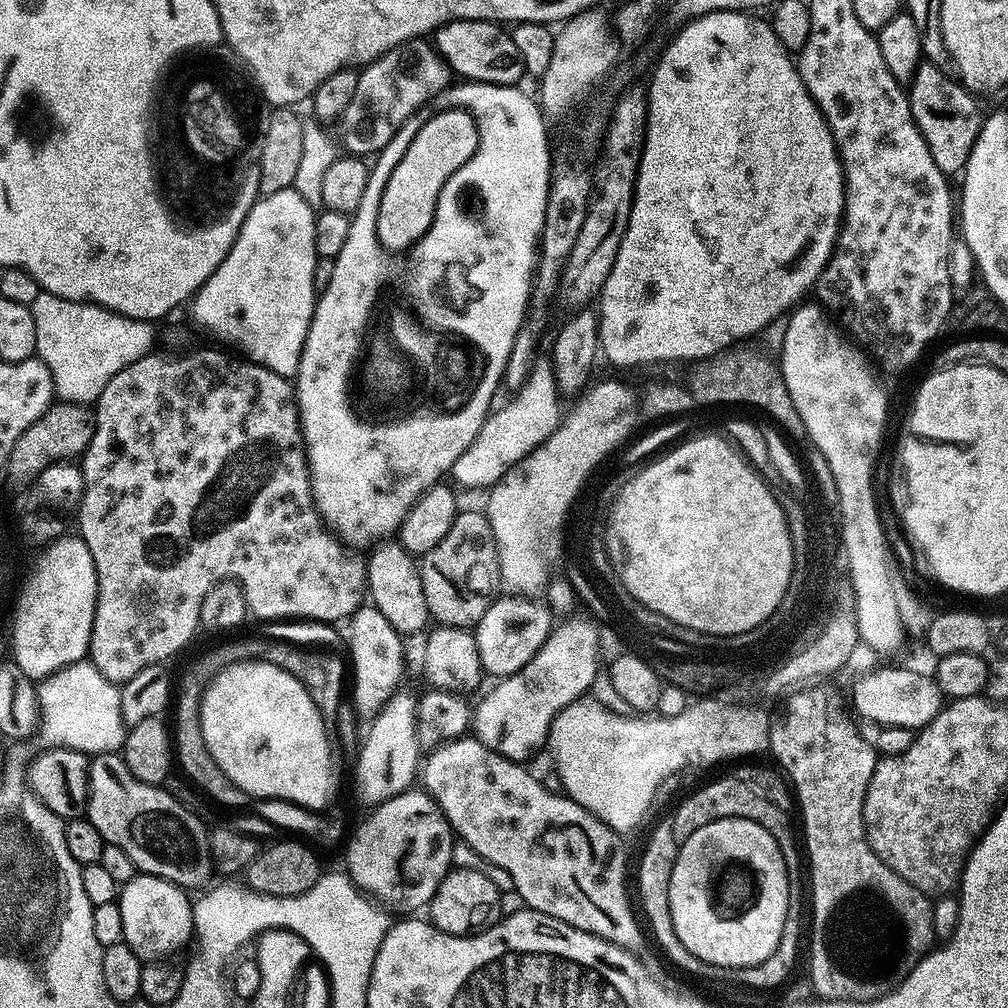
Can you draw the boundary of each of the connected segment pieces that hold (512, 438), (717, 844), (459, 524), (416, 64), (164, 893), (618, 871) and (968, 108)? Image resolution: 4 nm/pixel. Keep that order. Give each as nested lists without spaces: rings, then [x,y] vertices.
[[[547,359],[535,361],[527,380],[515,389],[513,396],[516,397],[505,408],[497,407],[489,415],[472,445],[461,453],[458,462],[454,462],[450,476],[462,487],[491,489],[504,476],[505,469],[532,452],[560,423],[562,411],[558,404],[558,391]]]
[[[727,817],[724,820],[710,822],[709,825],[695,830],[694,834],[690,834],[690,838],[685,840],[684,844],[679,845],[676,861],[674,862],[674,870],[670,878],[670,890],[668,891],[672,923],[676,925],[676,933],[682,942],[682,946],[686,946],[686,950],[690,954],[700,957],[702,962],[712,964],[713,967],[719,970],[727,969],[729,966],[752,968],[762,963],[764,959],[770,958],[779,944],[781,924],[786,921],[788,882],[790,879],[788,865],[789,861],[785,860],[784,855],[780,853],[778,842],[766,829],[755,824],[753,820],[743,820],[740,817]]]
[[[457,511],[450,530],[446,530],[446,538],[422,557],[418,567],[429,617],[446,628],[475,629],[492,605],[500,579],[498,550],[487,515],[483,511]]]
[[[427,39],[407,40],[392,48],[378,60],[372,61],[360,72],[358,90],[350,98],[338,127],[344,131],[344,144],[349,153],[379,153],[388,140],[423,104],[431,104],[439,92],[449,87],[450,69],[448,63]]]
[[[138,874],[130,883],[123,885],[118,892],[118,903],[122,910],[122,930],[124,940],[134,950],[134,954],[142,962],[164,962],[175,954],[179,948],[188,944],[188,939],[193,939],[194,929],[192,927],[192,905],[188,900],[189,893],[181,888],[179,884],[171,884],[160,876]]]
[[[457,738],[455,740],[449,740],[447,744],[442,744],[438,748],[431,749],[427,753],[426,759],[422,764],[422,780],[424,776],[424,784],[423,787],[427,790],[428,794],[432,796],[435,800],[436,804],[439,805],[441,809],[444,811],[444,816],[447,817],[448,823],[452,825],[452,831],[455,833],[457,837],[463,843],[468,844],[480,857],[484,859],[484,861],[489,860],[490,862],[494,862],[494,866],[502,866],[502,870],[506,870],[506,874],[510,874],[510,878],[512,879],[512,887],[514,889],[515,895],[520,895],[522,899],[524,899],[523,903],[527,905],[527,907],[532,908],[535,912],[541,912],[542,914],[550,914],[550,918],[558,918],[562,922],[566,922],[570,926],[574,926],[578,930],[582,930],[586,934],[594,934],[598,938],[602,938],[606,943],[613,944],[614,946],[618,946],[623,952],[631,952],[633,954],[639,954],[640,951],[644,948],[644,932],[645,929],[642,927],[641,921],[638,919],[636,921],[636,916],[632,913],[632,904],[628,901],[628,888],[624,885],[624,844],[622,841],[621,833],[615,832],[614,829],[609,828],[608,825],[603,824],[600,819],[596,816],[591,816],[587,810],[585,810],[582,806],[578,806],[572,800],[569,800],[567,795],[561,794],[559,791],[551,792],[548,788],[543,788],[542,785],[539,784],[538,781],[535,780],[534,777],[531,776],[530,773],[527,772],[525,765],[523,763],[507,760],[506,757],[498,755],[494,750],[490,750],[486,747],[485,744],[481,740],[477,740],[475,738]]]
[[[921,63],[907,94],[912,117],[930,150],[930,158],[934,158],[934,166],[938,166],[938,170],[952,178],[955,177],[955,172],[956,175],[963,173],[968,167],[972,148],[980,135],[982,115],[980,116],[980,108],[976,105],[977,97],[959,79],[949,76],[935,63]]]

